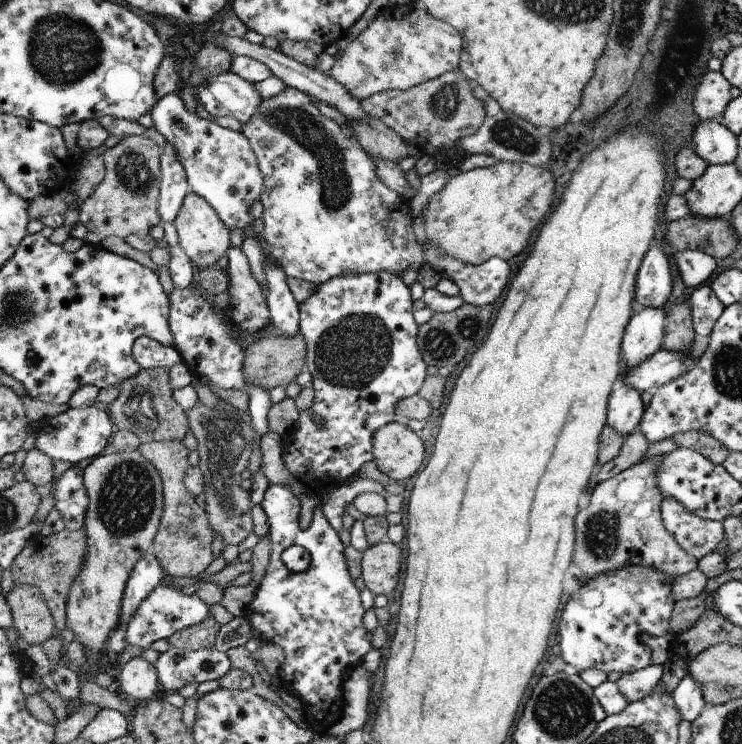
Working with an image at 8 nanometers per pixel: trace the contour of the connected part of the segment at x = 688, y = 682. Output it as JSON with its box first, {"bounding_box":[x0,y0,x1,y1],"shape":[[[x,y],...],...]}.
{"bounding_box":[671,674,705,721],"shape":[[[689,674],[677,684],[671,695],[681,721],[695,721],[703,711],[705,700],[701,686]]]}

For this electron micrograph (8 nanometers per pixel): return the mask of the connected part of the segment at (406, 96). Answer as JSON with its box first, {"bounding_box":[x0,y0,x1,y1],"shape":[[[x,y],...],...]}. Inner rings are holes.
{"bounding_box":[361,71,486,166],"shape":[[[453,71],[441,74],[438,78],[420,83],[419,85],[404,90],[382,91],[361,101],[362,108],[372,117],[380,119],[388,128],[400,135],[407,143],[416,145],[423,154],[433,158],[444,156],[445,166],[455,164],[462,156],[457,148],[457,142],[462,137],[473,135],[485,121],[486,110],[483,102],[476,99],[470,88],[470,80],[465,75],[457,76]]]}

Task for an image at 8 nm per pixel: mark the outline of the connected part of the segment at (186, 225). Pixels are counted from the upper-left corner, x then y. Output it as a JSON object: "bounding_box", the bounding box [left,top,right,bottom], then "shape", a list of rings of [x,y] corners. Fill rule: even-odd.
{"bounding_box":[173,190,231,270],"shape":[[[191,190],[188,192],[173,223],[177,228],[182,250],[188,255],[197,270],[216,266],[218,259],[230,247],[231,230],[218,218],[217,212],[210,206],[210,203]]]}

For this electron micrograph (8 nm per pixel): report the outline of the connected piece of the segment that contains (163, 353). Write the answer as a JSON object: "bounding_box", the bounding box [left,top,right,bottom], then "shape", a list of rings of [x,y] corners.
{"bounding_box":[133,337,184,370],"shape":[[[150,337],[138,338],[136,344],[133,345],[133,357],[142,369],[165,367],[170,370],[178,363],[184,362],[176,346],[165,347]]]}

